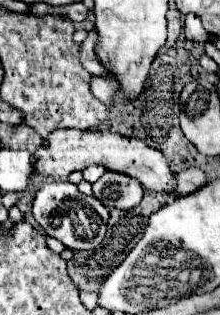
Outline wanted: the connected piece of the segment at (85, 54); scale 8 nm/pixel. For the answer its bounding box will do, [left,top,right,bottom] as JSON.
[80,30,110,76]

